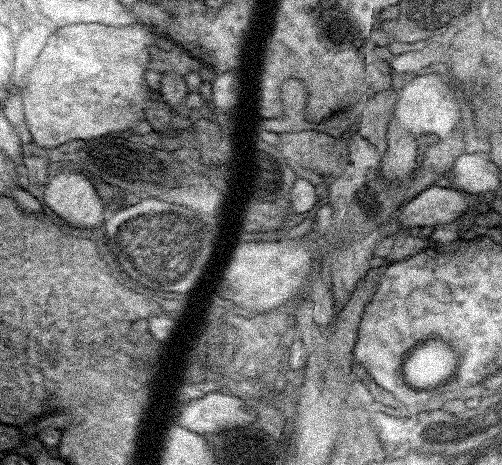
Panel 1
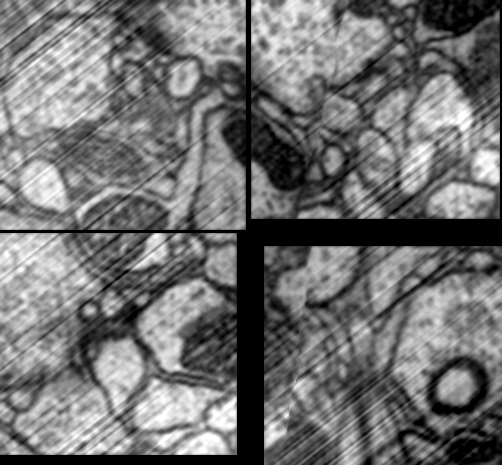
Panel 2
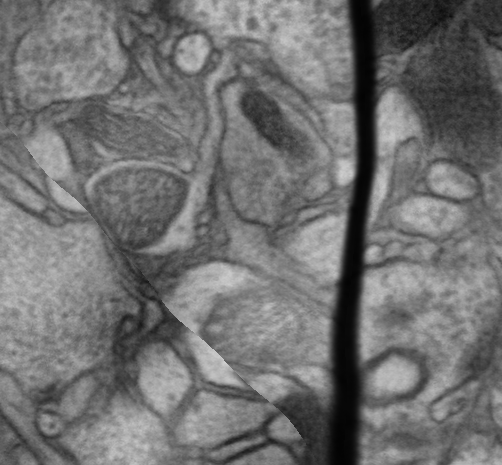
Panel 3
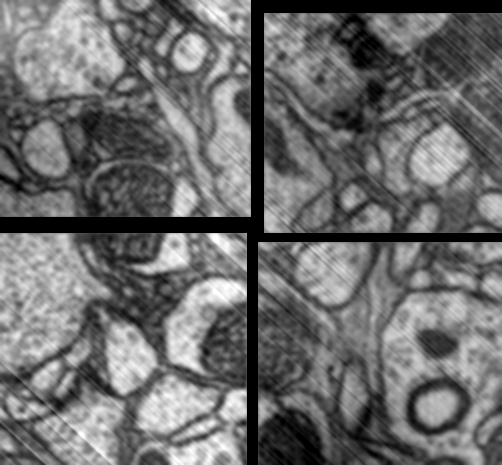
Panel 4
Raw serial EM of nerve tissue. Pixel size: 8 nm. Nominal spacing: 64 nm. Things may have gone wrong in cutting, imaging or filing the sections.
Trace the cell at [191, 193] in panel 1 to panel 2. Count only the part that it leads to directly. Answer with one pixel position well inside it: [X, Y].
[164, 187]

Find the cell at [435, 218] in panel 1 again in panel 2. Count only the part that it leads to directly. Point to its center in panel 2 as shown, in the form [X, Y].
[459, 203]

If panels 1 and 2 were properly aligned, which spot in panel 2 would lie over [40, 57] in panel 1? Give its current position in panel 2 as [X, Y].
[26, 51]

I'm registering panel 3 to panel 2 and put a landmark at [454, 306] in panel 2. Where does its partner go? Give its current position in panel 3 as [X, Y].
[398, 291]

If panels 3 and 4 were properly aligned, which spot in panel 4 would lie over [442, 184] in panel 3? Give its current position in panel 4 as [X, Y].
[494, 213]

